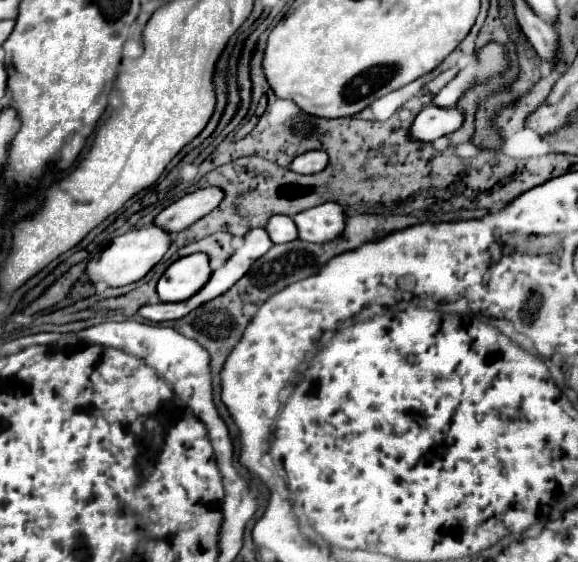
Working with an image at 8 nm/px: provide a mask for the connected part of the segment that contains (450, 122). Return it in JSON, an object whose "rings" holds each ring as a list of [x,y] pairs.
{"rings":[[[426,106],[410,126],[410,138],[418,142],[434,142],[436,138],[450,134],[460,128],[462,112],[458,108],[436,108]]]}

